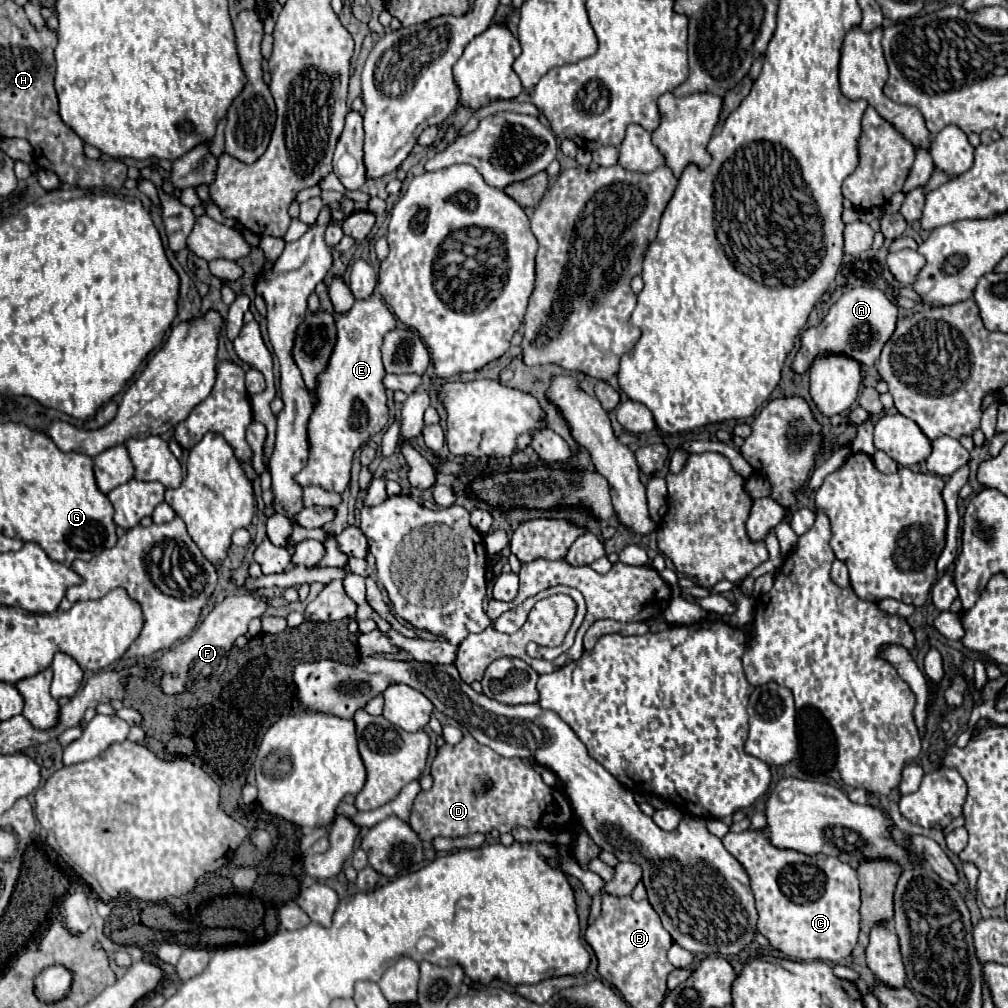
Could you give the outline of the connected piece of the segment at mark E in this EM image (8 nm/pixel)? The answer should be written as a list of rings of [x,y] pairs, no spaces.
[[[372,295],[370,299],[356,301],[356,305],[350,309],[350,313],[342,315],[336,321],[338,329],[338,339],[336,347],[332,351],[332,357],[328,361],[328,367],[318,375],[318,385],[316,385],[316,407],[314,413],[310,415],[308,421],[308,439],[310,439],[310,459],[308,465],[294,477],[300,487],[322,487],[324,491],[334,491],[334,493],[344,493],[350,485],[350,473],[352,473],[352,457],[354,451],[358,451],[368,439],[372,439],[376,433],[380,433],[390,417],[388,405],[386,405],[386,389],[384,389],[384,365],[380,359],[380,345],[382,337],[396,327],[396,319],[386,307],[382,299]]]

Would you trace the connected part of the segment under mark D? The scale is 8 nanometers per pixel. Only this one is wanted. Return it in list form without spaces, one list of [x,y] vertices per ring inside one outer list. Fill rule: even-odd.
[[[464,733],[464,739],[456,745],[444,743],[438,747],[438,753],[432,761],[432,777],[434,777],[434,783],[430,791],[418,793],[410,815],[410,827],[424,841],[432,841],[432,837],[464,837],[472,833],[490,833],[492,829],[498,829],[500,833],[510,833],[518,825],[562,829],[574,821],[572,807],[562,791],[548,787],[542,781],[540,773],[536,773],[522,759],[506,759],[494,753],[490,747],[480,745],[470,733]],[[484,779],[494,781],[494,787],[490,791],[482,791]]]

